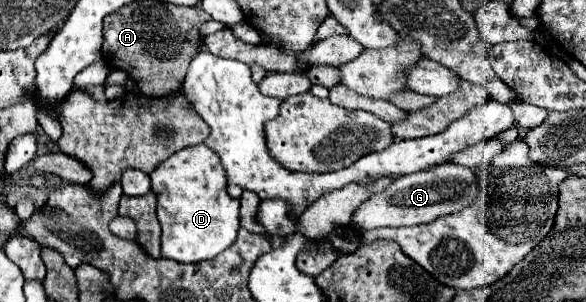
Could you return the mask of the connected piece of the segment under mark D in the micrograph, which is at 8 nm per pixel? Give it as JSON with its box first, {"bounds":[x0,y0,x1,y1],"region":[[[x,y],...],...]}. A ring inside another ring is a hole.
{"bounds":[151,145,239,263],"region":[[[191,145],[159,163],[151,177],[151,191],[157,195],[157,219],[161,223],[161,253],[167,259],[195,263],[213,259],[237,237],[239,199],[227,193],[227,175],[209,147]]]}

